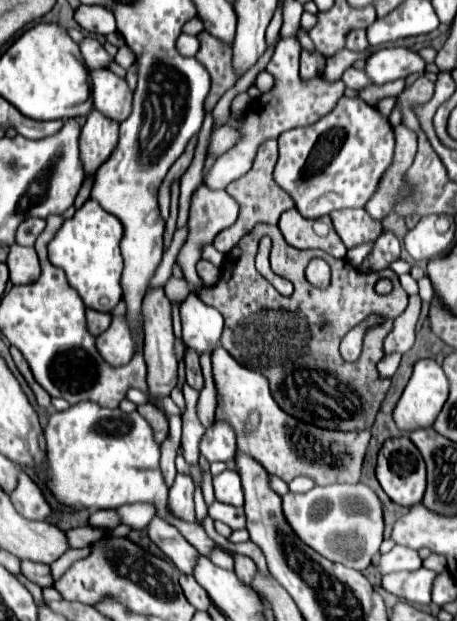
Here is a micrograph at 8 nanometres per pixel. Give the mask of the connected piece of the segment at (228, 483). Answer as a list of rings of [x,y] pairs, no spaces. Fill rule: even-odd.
[[[224,470],[222,474],[214,476],[214,494],[216,494],[218,502],[232,504],[232,506],[244,506],[244,496],[242,496],[238,472]]]

